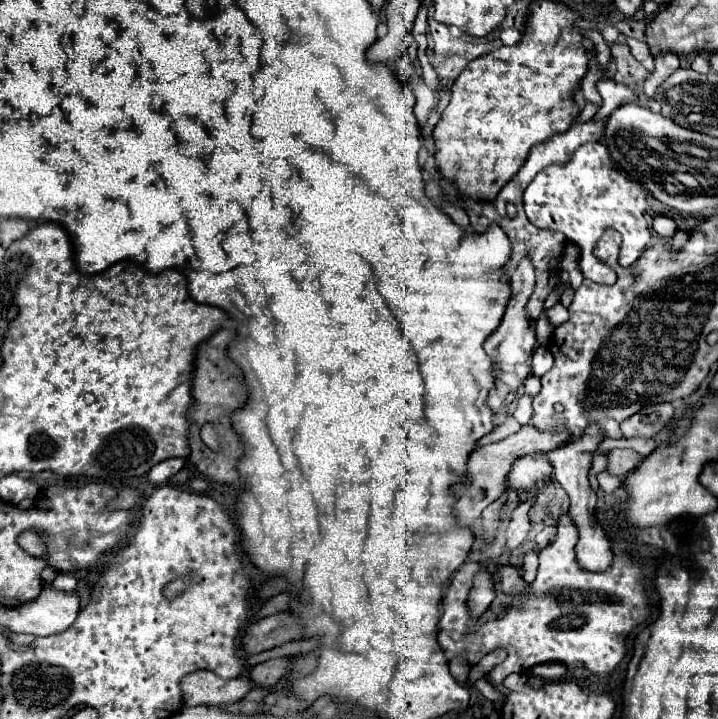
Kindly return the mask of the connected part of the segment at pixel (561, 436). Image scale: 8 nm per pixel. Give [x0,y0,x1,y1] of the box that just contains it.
[460,423,570,525]

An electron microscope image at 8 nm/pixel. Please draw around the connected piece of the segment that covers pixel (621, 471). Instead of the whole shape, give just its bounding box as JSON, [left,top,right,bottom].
[608,449,642,475]

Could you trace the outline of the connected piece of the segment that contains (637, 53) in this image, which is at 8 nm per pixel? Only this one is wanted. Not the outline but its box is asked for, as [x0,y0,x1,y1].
[626,37,654,67]

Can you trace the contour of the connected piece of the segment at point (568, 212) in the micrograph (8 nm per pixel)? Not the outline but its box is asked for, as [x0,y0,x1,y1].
[524,143,650,285]

